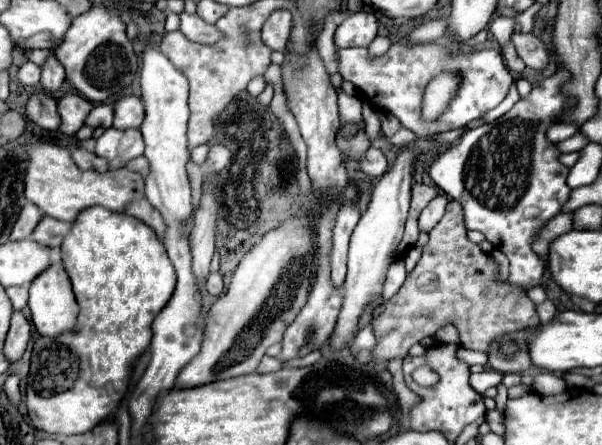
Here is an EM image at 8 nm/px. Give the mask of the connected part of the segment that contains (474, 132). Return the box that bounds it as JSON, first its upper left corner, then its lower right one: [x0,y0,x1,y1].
[430,69,572,291]

